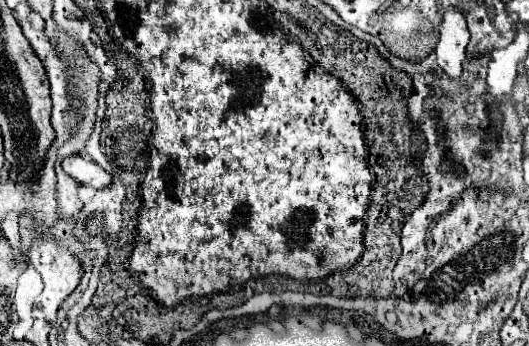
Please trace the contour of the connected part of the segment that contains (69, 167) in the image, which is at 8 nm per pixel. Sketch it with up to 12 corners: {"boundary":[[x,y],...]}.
{"boundary":[[68,156],[62,168],[94,190],[112,186],[112,176],[84,156]]}

